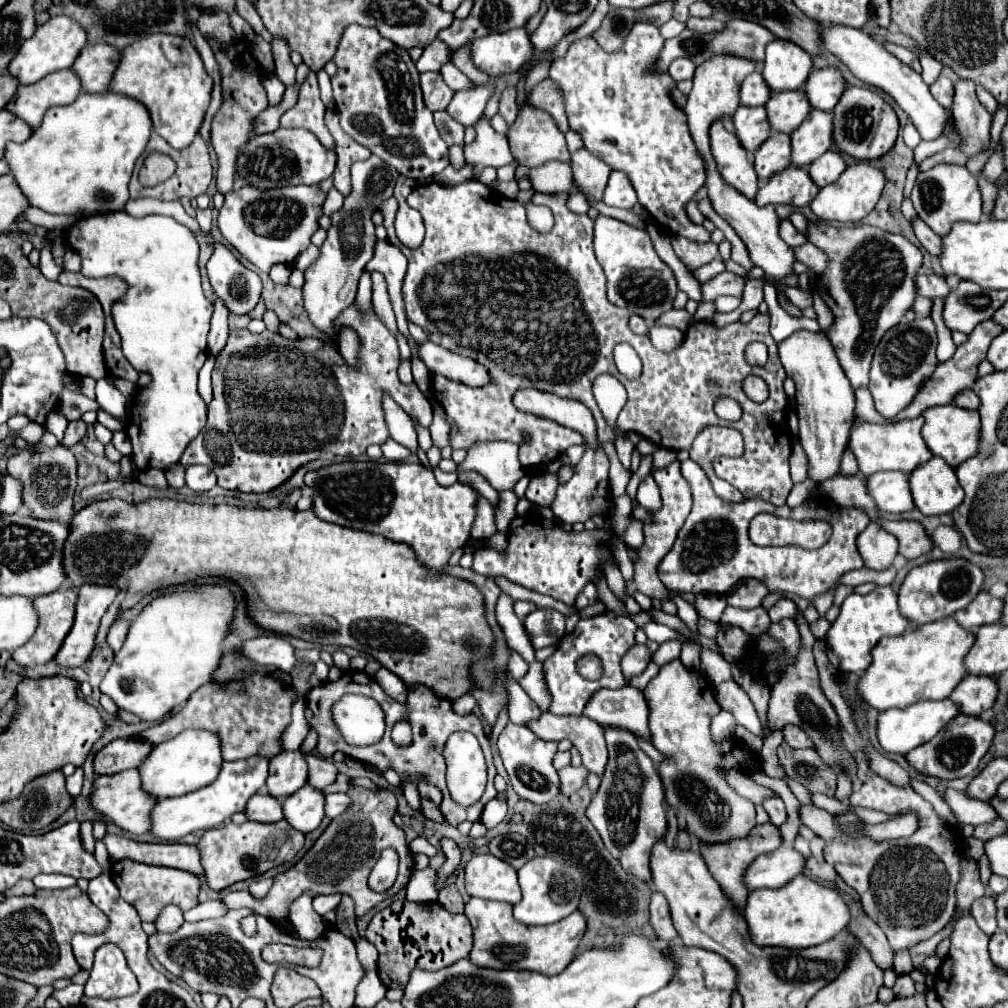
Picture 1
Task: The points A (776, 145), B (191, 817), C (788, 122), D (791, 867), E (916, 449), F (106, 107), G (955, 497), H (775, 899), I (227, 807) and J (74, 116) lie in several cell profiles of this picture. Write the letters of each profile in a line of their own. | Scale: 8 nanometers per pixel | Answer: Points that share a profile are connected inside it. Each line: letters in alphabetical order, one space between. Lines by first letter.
A
B I
C
D
E
F J
G
H

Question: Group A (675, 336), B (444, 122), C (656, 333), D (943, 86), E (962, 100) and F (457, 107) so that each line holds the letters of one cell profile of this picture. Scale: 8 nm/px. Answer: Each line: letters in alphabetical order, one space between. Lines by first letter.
A C
B
D
E
F

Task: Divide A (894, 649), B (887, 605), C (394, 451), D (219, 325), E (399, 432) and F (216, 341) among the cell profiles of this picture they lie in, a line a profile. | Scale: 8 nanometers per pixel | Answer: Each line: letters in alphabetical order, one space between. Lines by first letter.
A
B
C
D F
E

